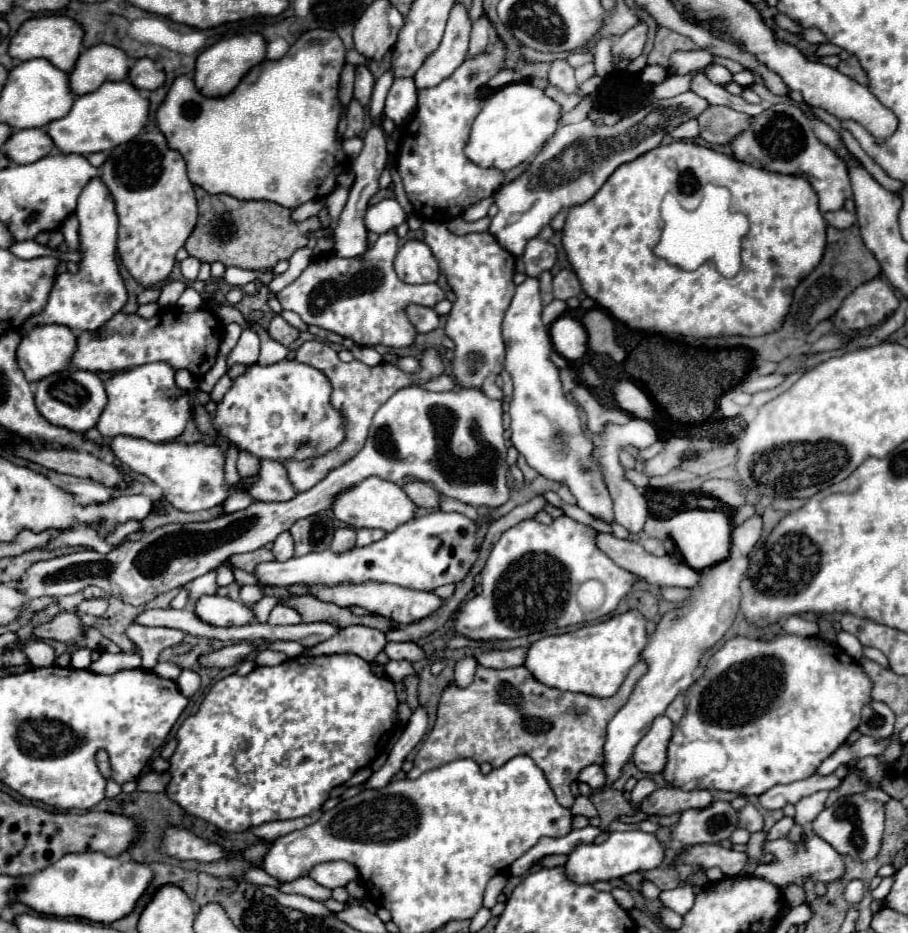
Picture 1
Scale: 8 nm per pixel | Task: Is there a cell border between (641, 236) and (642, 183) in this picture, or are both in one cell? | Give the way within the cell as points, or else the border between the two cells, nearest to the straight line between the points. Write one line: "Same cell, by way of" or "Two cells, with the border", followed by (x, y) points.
Same cell, by way of (647, 232), (653, 216)

